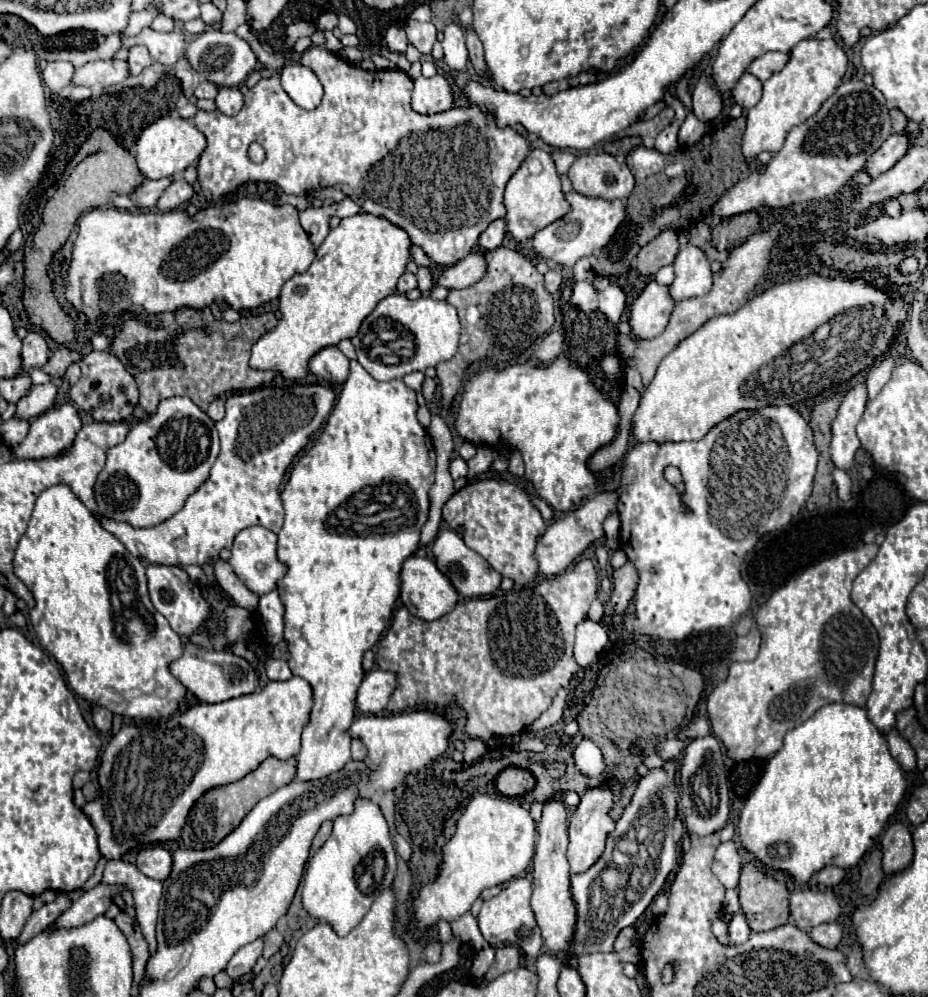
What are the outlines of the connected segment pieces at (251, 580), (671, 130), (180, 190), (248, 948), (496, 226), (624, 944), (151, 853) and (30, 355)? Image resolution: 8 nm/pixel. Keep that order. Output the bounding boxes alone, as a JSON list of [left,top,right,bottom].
[[230,526,286,594],[654,88,686,154],[156,178,194,212],[226,938,264,980],[478,218,506,250],[614,928,634,952],[136,844,172,880],[22,332,50,368]]

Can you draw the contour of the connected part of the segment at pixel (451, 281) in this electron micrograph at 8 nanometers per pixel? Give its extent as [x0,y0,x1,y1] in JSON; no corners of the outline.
[438,250,486,290]

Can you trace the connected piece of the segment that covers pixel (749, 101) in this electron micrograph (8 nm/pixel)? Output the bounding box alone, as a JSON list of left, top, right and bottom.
[732,72,762,108]

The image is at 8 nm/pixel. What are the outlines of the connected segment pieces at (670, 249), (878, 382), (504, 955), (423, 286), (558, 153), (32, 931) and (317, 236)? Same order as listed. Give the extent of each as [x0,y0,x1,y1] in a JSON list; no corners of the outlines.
[[636,230,678,276],[866,354,896,400],[486,946,520,980],[416,266,434,292],[552,150,576,174],[16,894,72,944],[304,206,334,248]]

